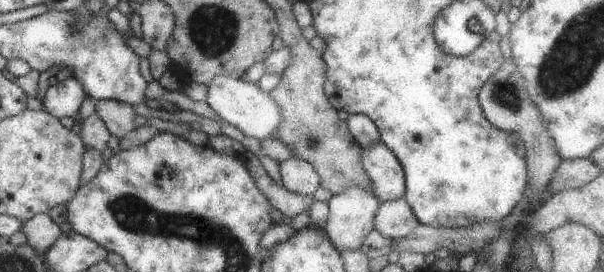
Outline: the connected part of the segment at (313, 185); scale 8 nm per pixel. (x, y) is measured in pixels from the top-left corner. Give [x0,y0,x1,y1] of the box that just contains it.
[279,157,319,196]

